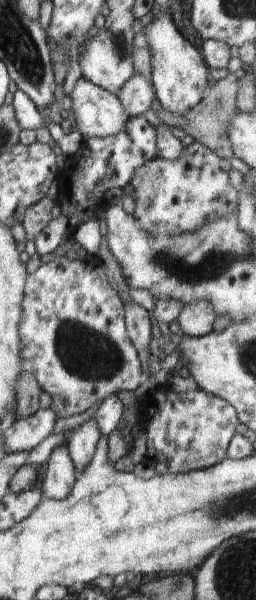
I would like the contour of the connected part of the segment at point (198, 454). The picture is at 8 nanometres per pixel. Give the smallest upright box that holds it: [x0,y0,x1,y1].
[145,388,238,474]

